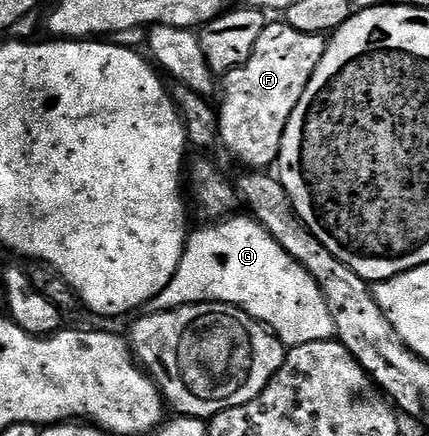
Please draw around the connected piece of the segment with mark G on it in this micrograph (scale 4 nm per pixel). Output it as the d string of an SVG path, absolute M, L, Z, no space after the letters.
M228 216L222 220L216 221L214 224L207 224L204 230L199 230L190 235L187 239L187 247L183 250L181 256L181 264L177 264L177 272L173 276L173 280L169 280L169 284L160 294L149 303L149 310L152 314L160 314L162 310L176 310L179 306L192 306L195 302L224 302L230 306L235 306L239 310L245 311L251 318L256 318L262 322L271 333L275 334L283 341L284 347L290 348L300 346L301 344L313 344L314 342L330 342L335 338L335 325L333 324L333 316L329 316L329 308L325 296L321 292L321 288L313 280L313 276L309 276L309 272L297 260L293 260L293 256L289 256L289 252L285 252L285 248L281 248L281 244L277 244L277 240L273 240L273 236L262 226L260 222L255 221L250 216L242 216L243 218L235 218L236 216Z

